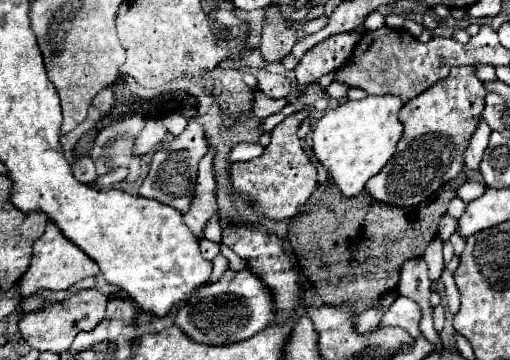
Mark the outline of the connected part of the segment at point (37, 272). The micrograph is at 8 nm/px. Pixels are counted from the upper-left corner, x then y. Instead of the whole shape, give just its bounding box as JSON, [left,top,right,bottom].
[18,223,100,299]

